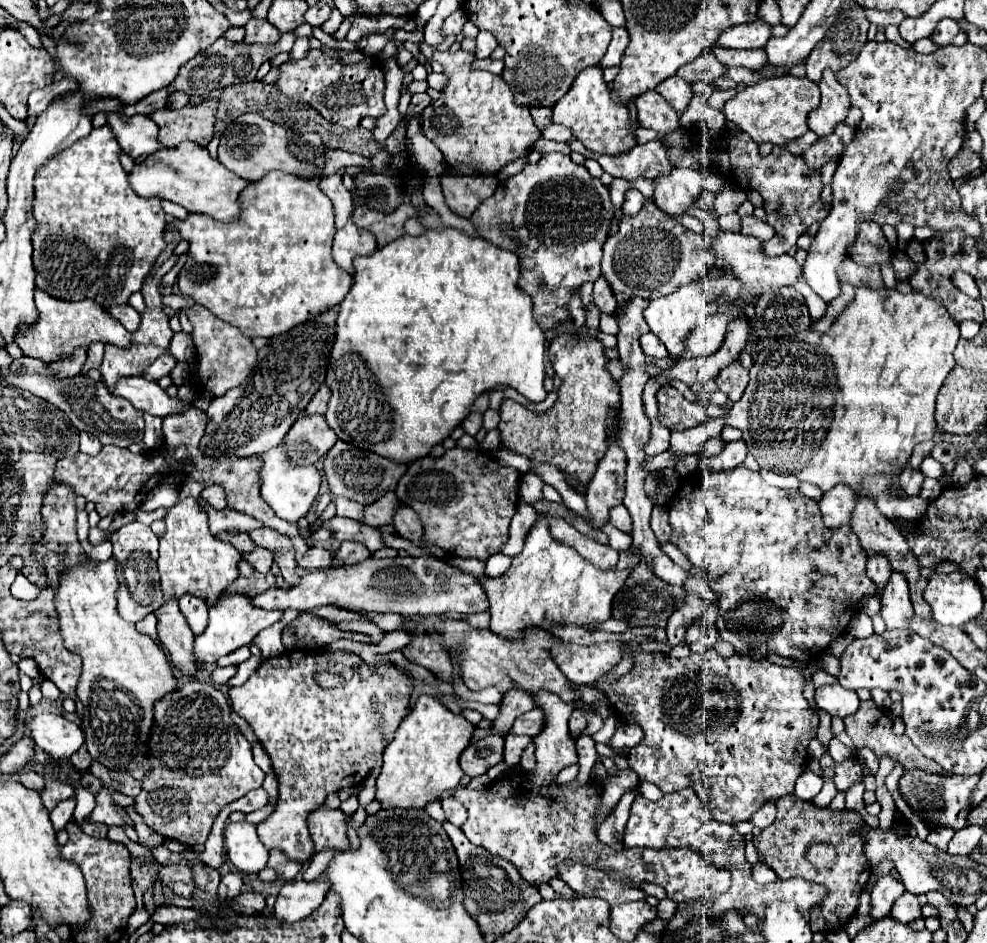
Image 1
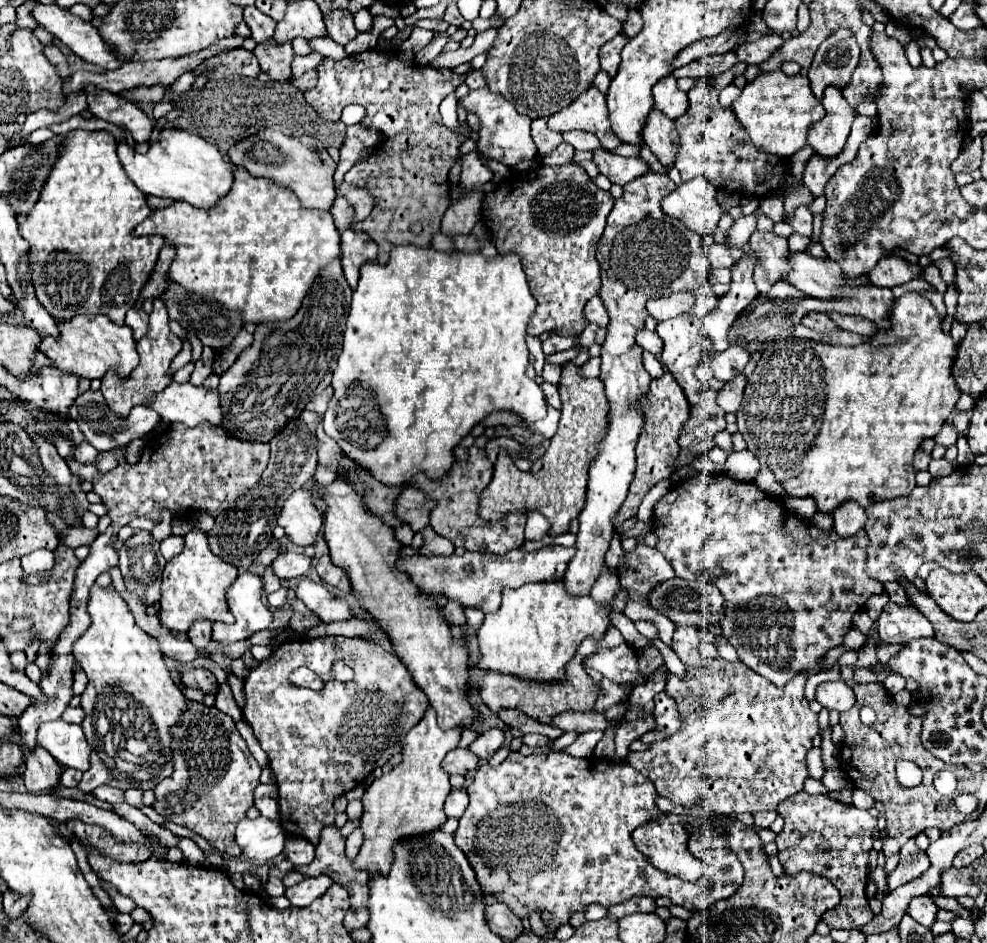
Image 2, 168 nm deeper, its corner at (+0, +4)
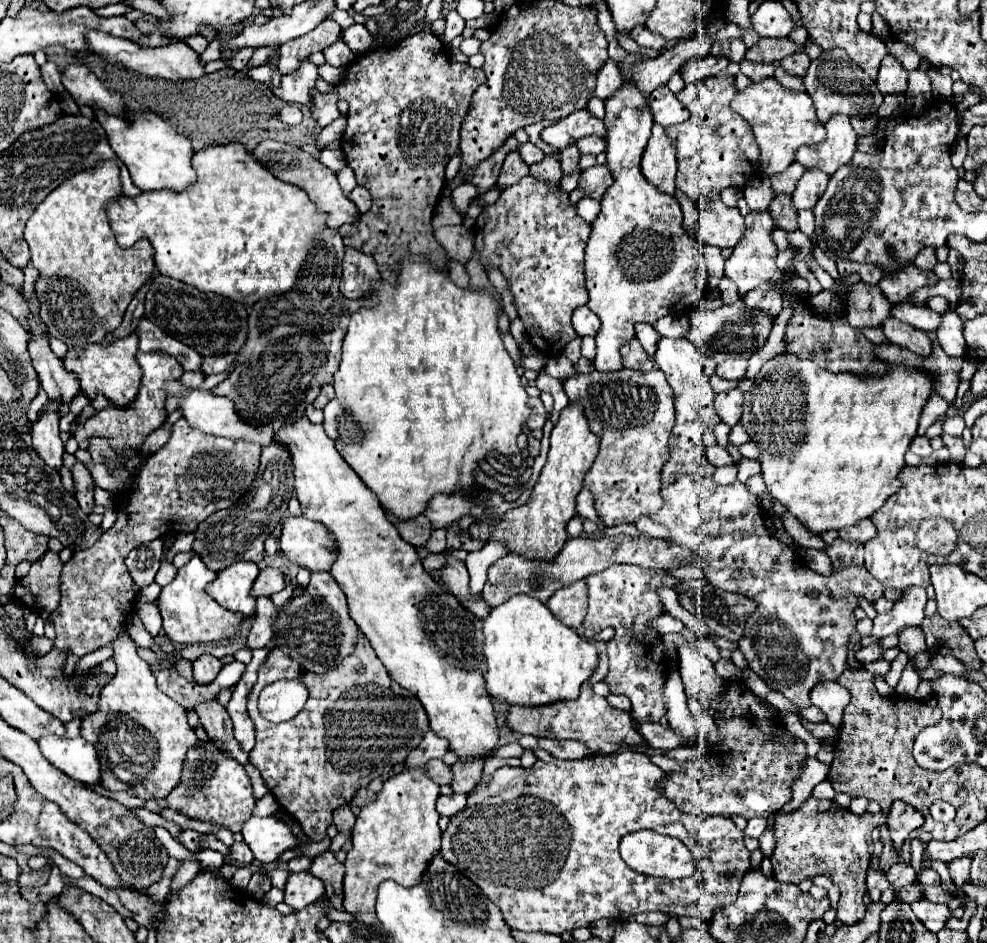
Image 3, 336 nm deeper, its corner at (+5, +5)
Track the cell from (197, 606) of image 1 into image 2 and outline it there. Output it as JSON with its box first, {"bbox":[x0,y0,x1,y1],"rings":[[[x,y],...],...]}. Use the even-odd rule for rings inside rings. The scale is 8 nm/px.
{"bbox":[188,619,212,651],"rings":[[[204,619],[204,621],[194,621],[192,623],[192,627],[188,631],[188,637],[190,637],[192,645],[200,651],[200,649],[204,649],[208,645],[210,633],[212,633],[212,623],[208,619]]]}

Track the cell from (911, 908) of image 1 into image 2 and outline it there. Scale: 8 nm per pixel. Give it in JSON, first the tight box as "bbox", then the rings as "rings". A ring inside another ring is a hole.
{"bbox":[908,895,936,927],"rings":[[[922,895],[922,897],[914,897],[908,905],[908,915],[918,921],[924,927],[930,927],[936,921],[936,903],[932,901],[930,895]]]}

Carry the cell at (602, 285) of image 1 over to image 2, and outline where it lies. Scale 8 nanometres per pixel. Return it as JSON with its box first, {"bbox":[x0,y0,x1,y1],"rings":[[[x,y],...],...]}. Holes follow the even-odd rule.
{"bbox":[584,295,608,327],"rings":[[[594,295],[594,297],[586,303],[584,313],[586,313],[586,319],[588,319],[588,321],[598,323],[600,327],[606,327],[606,325],[608,325],[608,313],[606,313],[606,307],[604,307],[600,295]]]}

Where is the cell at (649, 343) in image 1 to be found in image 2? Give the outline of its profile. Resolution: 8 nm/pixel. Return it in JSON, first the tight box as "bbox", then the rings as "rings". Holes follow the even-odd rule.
{"bbox":[636,329,662,355],"rings":[[[642,329],[636,333],[636,343],[644,349],[644,351],[650,351],[652,355],[658,355],[662,353],[662,339],[658,337],[656,331],[648,331],[648,329]]]}

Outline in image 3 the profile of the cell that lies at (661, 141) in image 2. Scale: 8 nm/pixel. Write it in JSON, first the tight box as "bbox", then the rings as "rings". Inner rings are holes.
{"bbox":[641,124,677,196],"rings":[[[653,124],[653,134],[643,152],[641,172],[647,182],[657,186],[661,192],[673,196],[677,158],[673,144],[669,144],[669,138],[659,124]]]}

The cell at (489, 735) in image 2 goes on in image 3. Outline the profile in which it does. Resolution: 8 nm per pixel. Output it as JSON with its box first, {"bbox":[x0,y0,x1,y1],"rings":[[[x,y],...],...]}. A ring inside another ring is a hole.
{"bbox":[451,760,483,794],"rings":[[[473,760],[471,764],[453,764],[453,780],[451,780],[451,790],[453,792],[463,792],[469,794],[479,780],[481,780],[481,772],[483,772],[483,760]]]}

